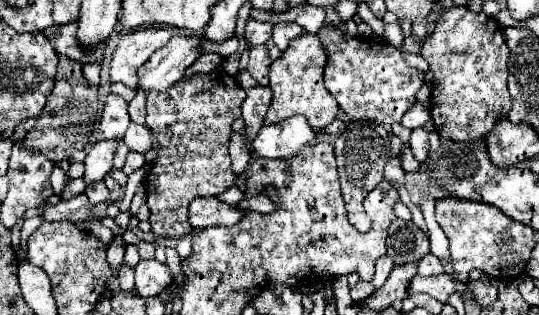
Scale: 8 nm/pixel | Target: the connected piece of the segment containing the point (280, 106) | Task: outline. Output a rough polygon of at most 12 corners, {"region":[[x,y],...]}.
{"region":[[315,34],[291,40],[269,68],[263,120],[301,114],[313,130],[337,118]]}

